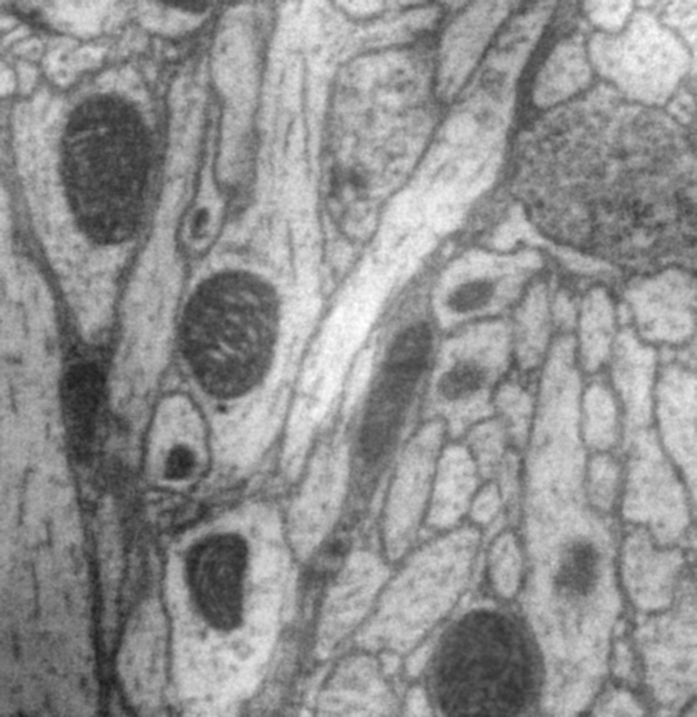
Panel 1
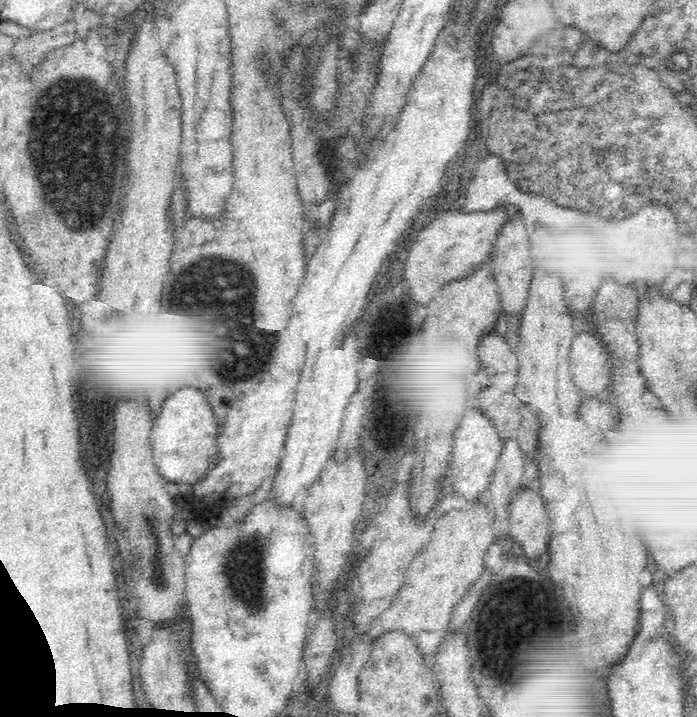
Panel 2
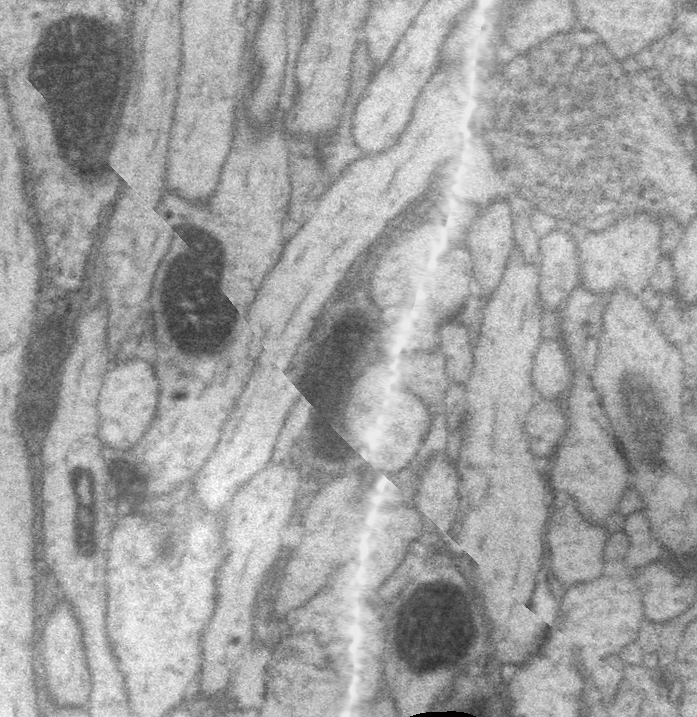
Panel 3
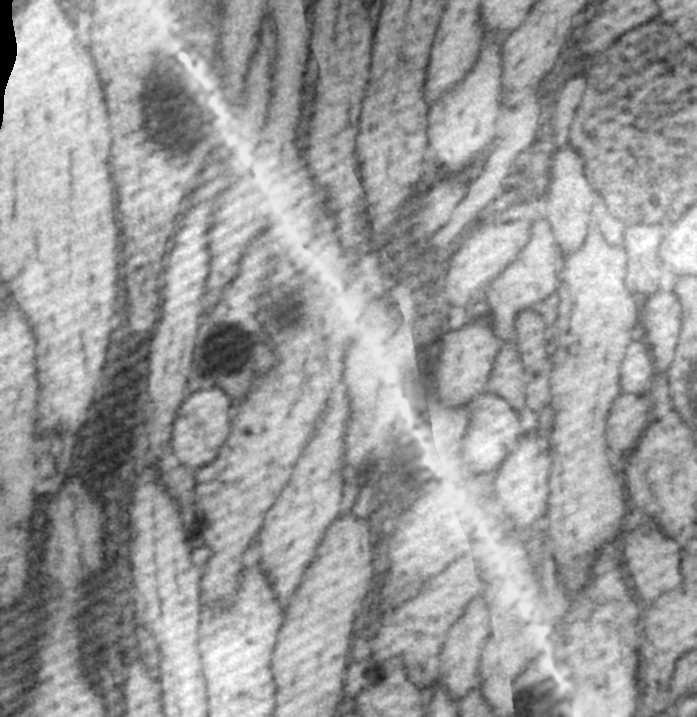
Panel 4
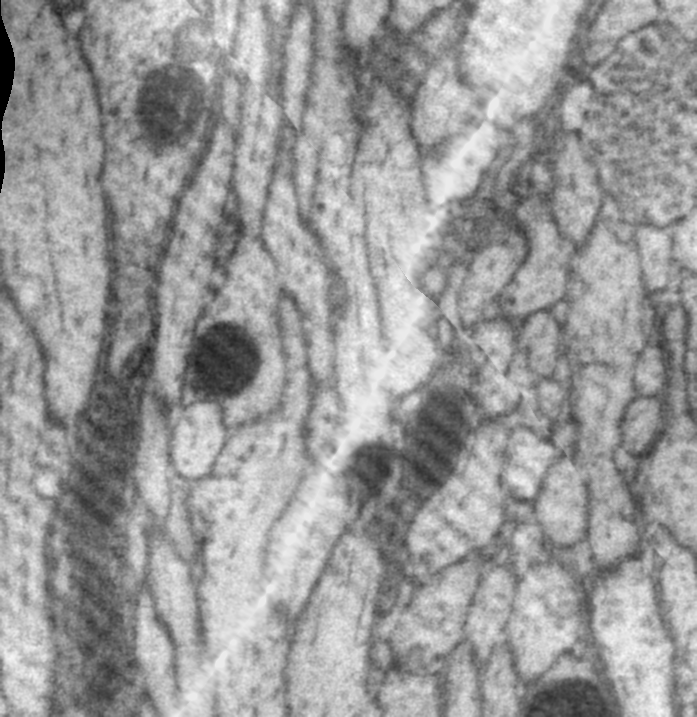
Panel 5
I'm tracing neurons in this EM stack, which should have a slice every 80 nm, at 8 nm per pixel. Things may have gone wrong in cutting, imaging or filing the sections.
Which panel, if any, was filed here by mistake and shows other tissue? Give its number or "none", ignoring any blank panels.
none

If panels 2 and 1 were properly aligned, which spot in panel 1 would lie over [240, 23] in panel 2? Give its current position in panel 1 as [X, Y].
[280, 45]

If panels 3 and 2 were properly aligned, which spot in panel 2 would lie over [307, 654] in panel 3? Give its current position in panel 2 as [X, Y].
[399, 655]

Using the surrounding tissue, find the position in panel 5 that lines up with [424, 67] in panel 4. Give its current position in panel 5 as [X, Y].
[419, 97]

